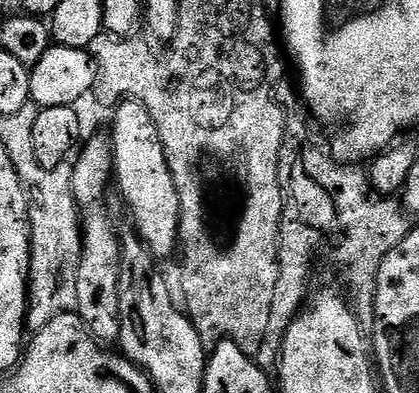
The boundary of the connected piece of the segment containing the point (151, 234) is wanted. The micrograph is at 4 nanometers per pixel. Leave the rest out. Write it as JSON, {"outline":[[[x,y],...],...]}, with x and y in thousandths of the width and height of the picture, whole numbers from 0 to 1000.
{"outline":[[[303,249],[277,265],[265,285],[265,323],[272,461],[286,471],[298,511],[315,524],[322,595],[375,662],[401,659],[418,644],[420,626],[434,618],[430,514],[425,471],[415,471],[377,328],[348,277],[322,254]]]}

